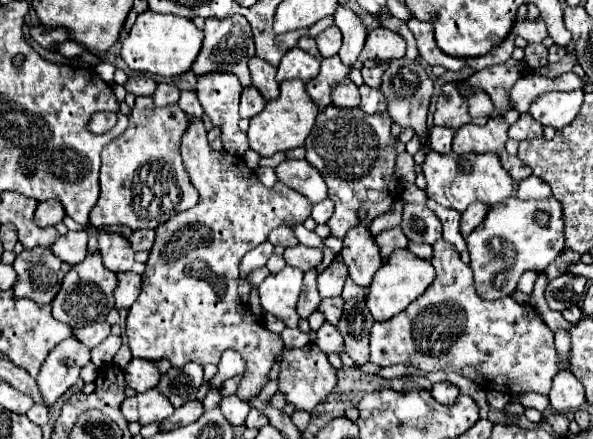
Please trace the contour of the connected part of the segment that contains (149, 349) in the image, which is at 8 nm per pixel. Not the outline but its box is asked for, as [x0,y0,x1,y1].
[126,116,312,400]

